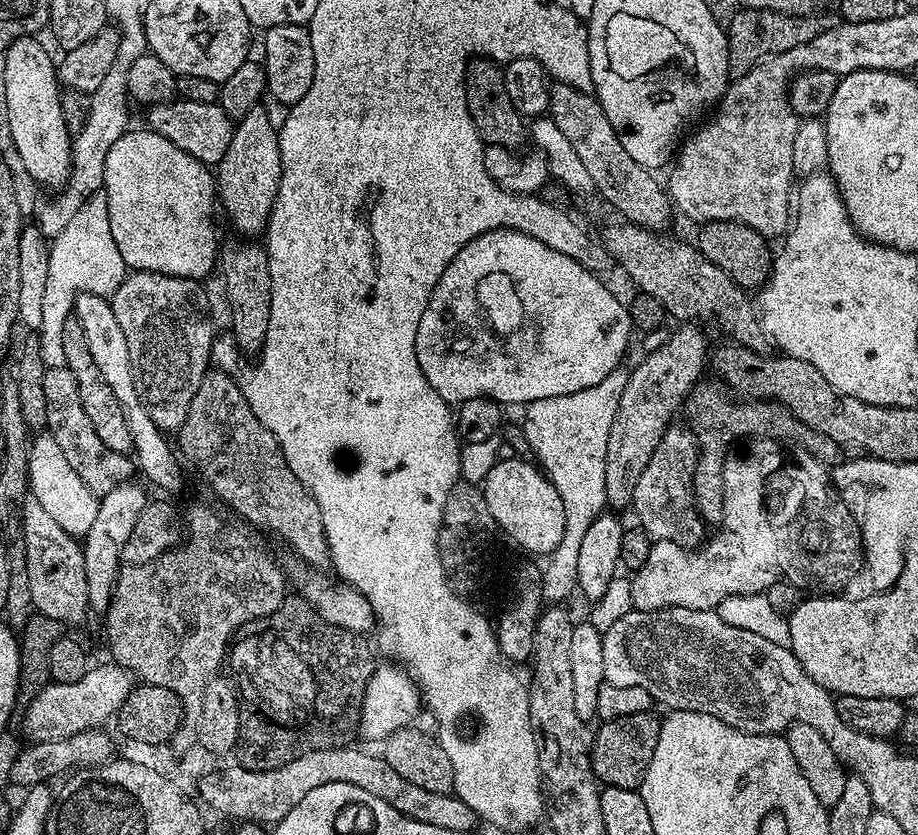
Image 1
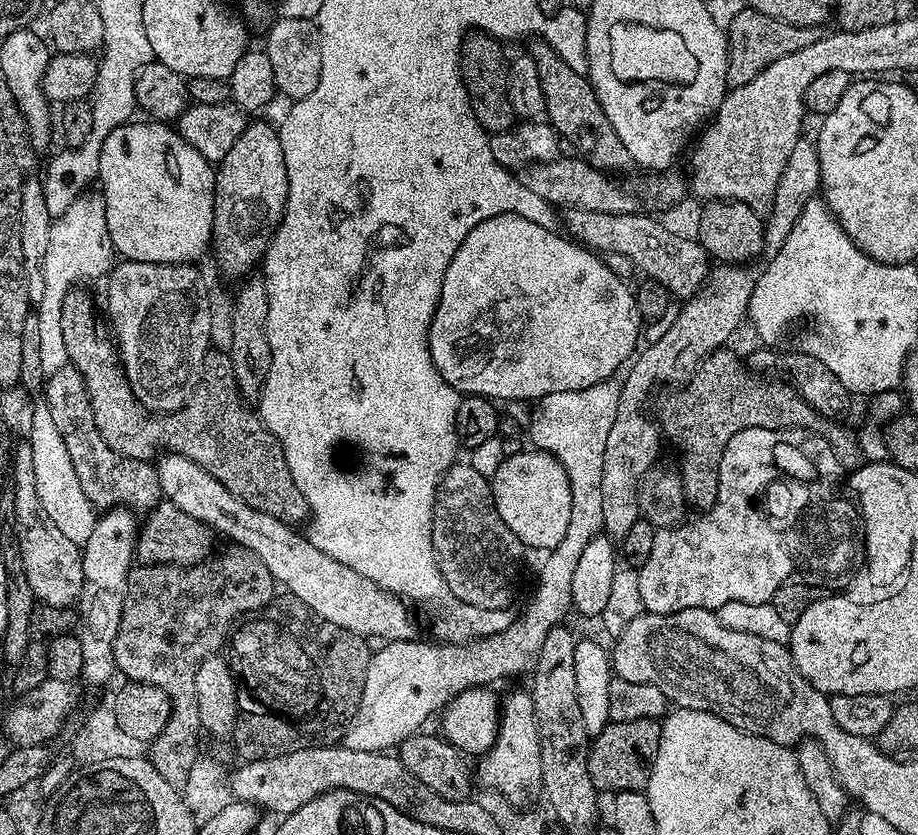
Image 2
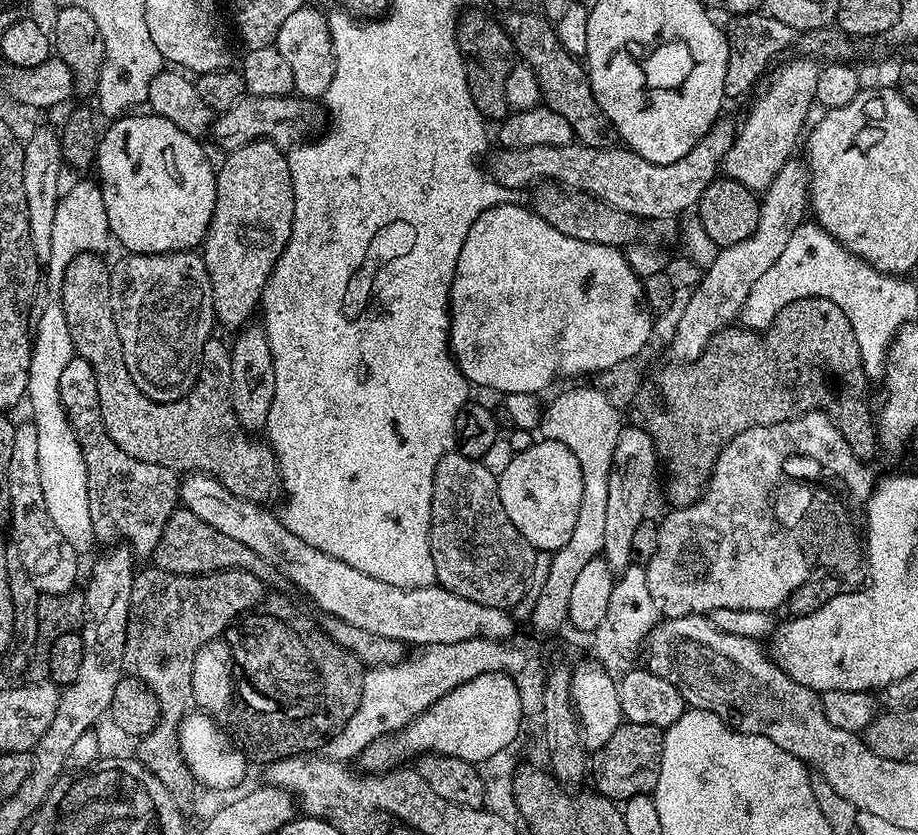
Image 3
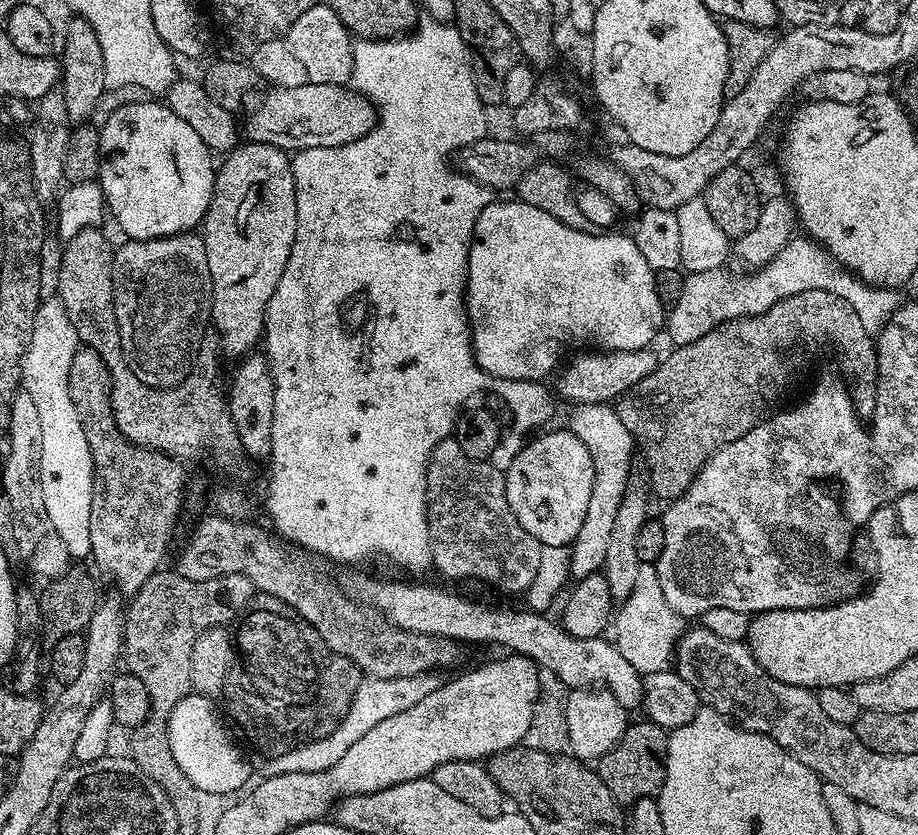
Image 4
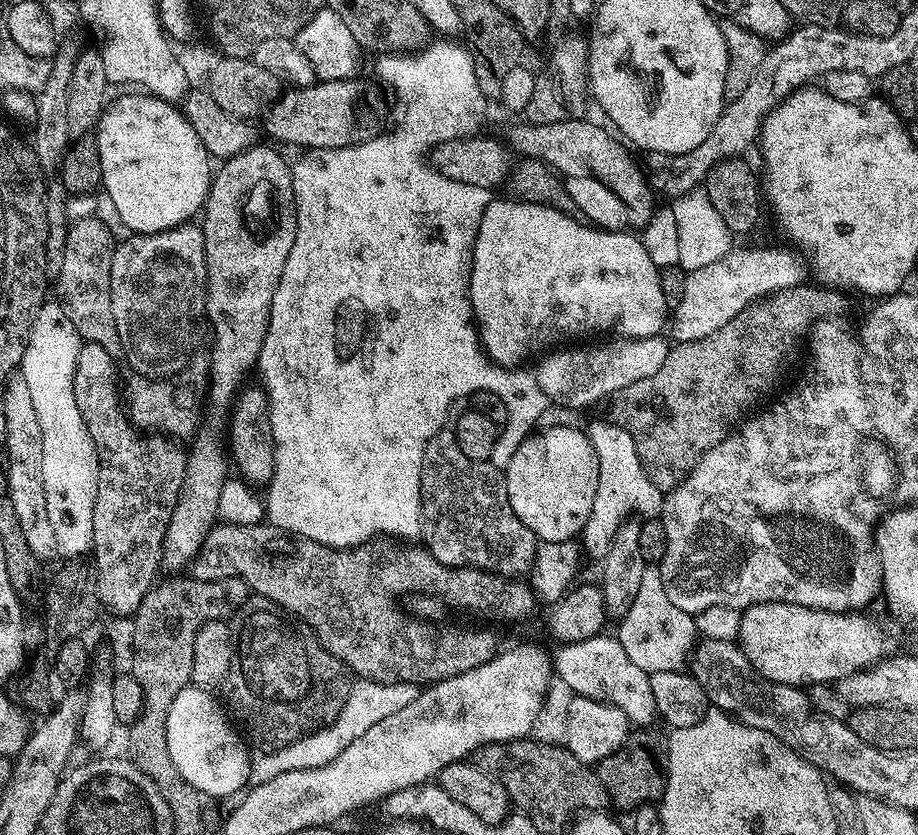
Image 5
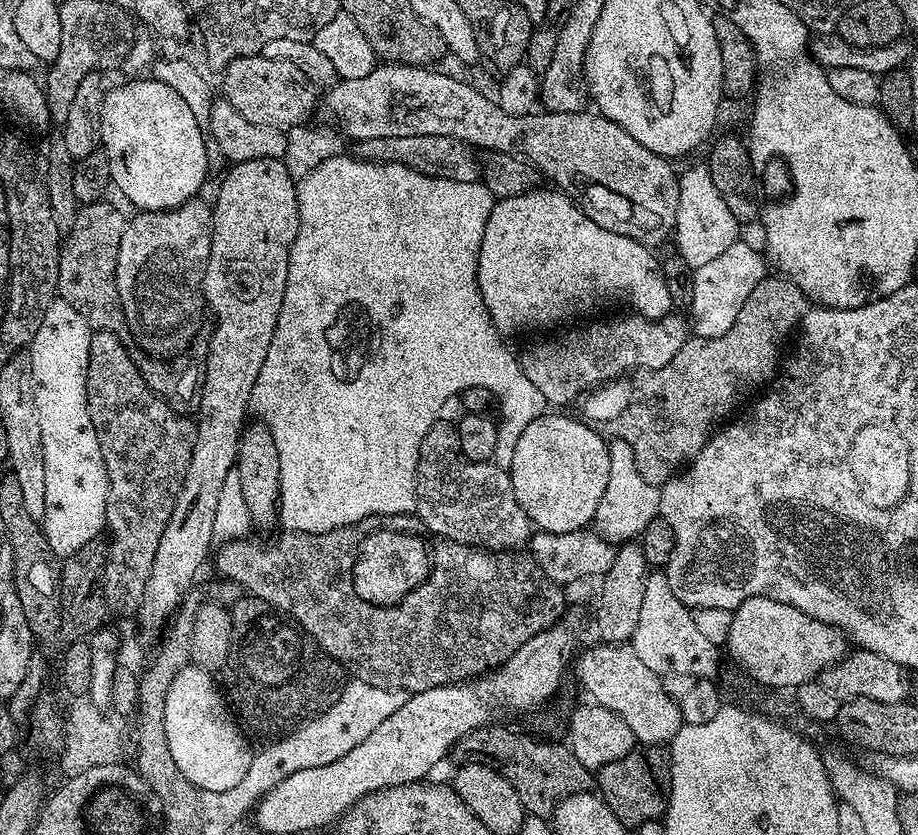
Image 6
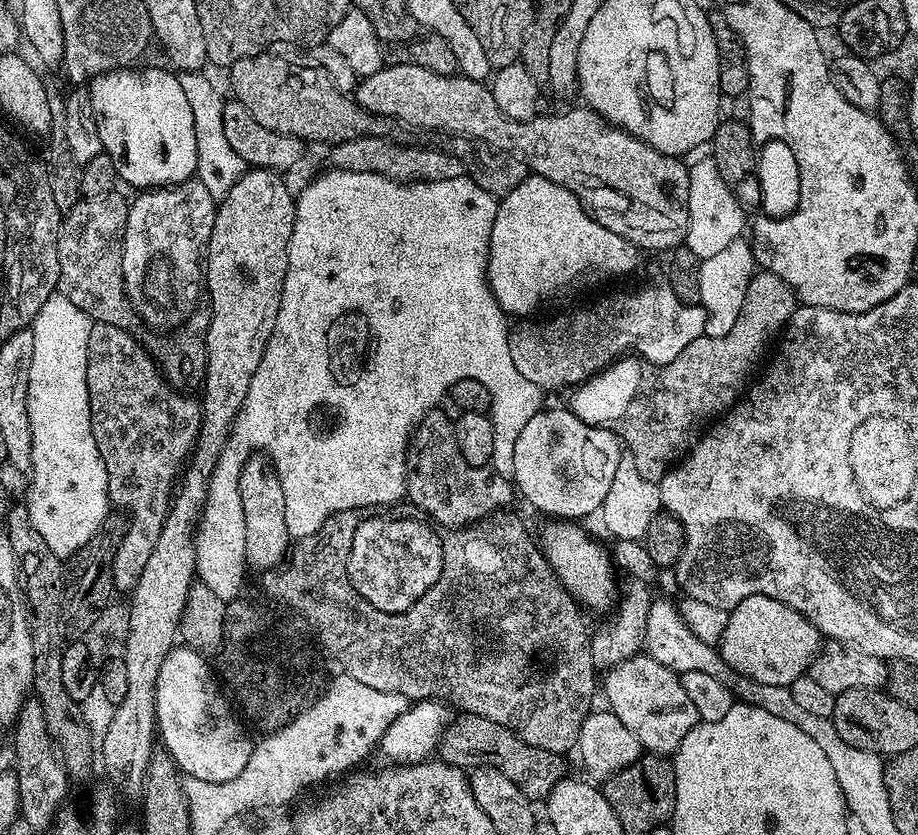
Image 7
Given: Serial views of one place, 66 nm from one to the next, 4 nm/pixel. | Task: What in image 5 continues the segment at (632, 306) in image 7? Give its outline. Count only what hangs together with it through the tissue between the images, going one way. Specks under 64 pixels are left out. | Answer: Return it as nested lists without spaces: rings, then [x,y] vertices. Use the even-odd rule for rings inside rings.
[[[638,336],[635,338],[608,338],[608,339],[616,339],[616,340],[608,340],[605,344],[588,344],[592,342],[580,342],[577,348],[564,348],[568,346],[560,346],[555,350],[549,351],[552,352],[548,357],[545,358],[544,361],[541,362],[537,368],[534,368],[534,375],[536,377],[536,381],[538,382],[538,386],[542,386],[542,390],[546,395],[548,395],[549,401],[553,405],[561,404],[564,408],[584,408],[587,404],[596,404],[599,400],[604,400],[607,396],[610,398],[615,397],[619,390],[622,389],[624,384],[628,384],[631,380],[640,379],[640,376],[646,376],[649,372],[654,372],[656,368],[661,368],[662,362],[666,362],[666,358],[668,357],[668,349],[670,347],[669,341],[660,336]]]

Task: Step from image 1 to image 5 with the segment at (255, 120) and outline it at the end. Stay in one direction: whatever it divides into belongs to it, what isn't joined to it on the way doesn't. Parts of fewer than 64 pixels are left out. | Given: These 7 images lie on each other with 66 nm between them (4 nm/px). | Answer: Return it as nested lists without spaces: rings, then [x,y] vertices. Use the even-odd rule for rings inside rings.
[[[259,144],[230,157],[215,169],[202,209],[211,324],[206,410],[208,406],[212,424],[220,432],[201,427],[191,437],[192,449],[189,447],[186,452],[186,478],[162,546],[160,562],[168,574],[179,573],[179,568],[191,565],[206,534],[218,523],[218,498],[222,486],[230,479],[230,456],[221,429],[245,387],[248,371],[260,363],[274,290],[278,290],[286,258],[290,258],[290,246],[294,246],[296,195],[292,189],[292,169],[289,161],[284,161],[274,149]]]

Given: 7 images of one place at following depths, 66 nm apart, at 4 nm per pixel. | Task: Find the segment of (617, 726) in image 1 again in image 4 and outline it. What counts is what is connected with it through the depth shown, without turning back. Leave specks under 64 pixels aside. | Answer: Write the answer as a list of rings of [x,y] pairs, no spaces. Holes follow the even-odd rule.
[[[651,722],[629,723],[622,738],[598,761],[598,771],[606,790],[614,794],[617,804],[631,806],[640,800],[656,798],[664,784],[664,762],[668,750],[669,733]]]

